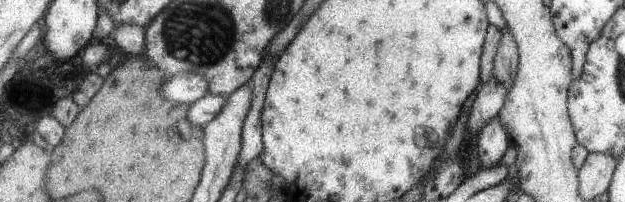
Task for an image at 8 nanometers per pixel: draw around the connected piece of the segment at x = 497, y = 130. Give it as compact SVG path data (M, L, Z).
M500 118L491 119L478 134L477 154L481 168L491 169L499 165L511 146L507 127Z

